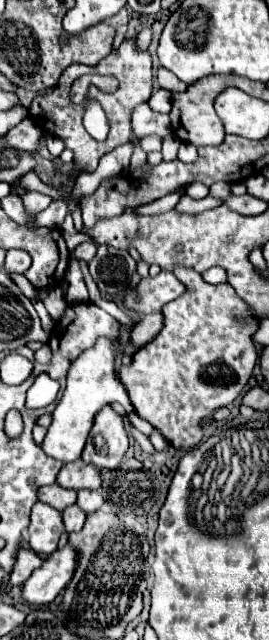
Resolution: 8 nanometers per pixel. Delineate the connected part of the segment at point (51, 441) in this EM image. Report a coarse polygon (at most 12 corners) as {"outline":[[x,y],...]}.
{"outline":[[100,338],[68,370],[42,442],[62,464],[78,460],[102,406],[134,411],[114,370],[130,342]]}

